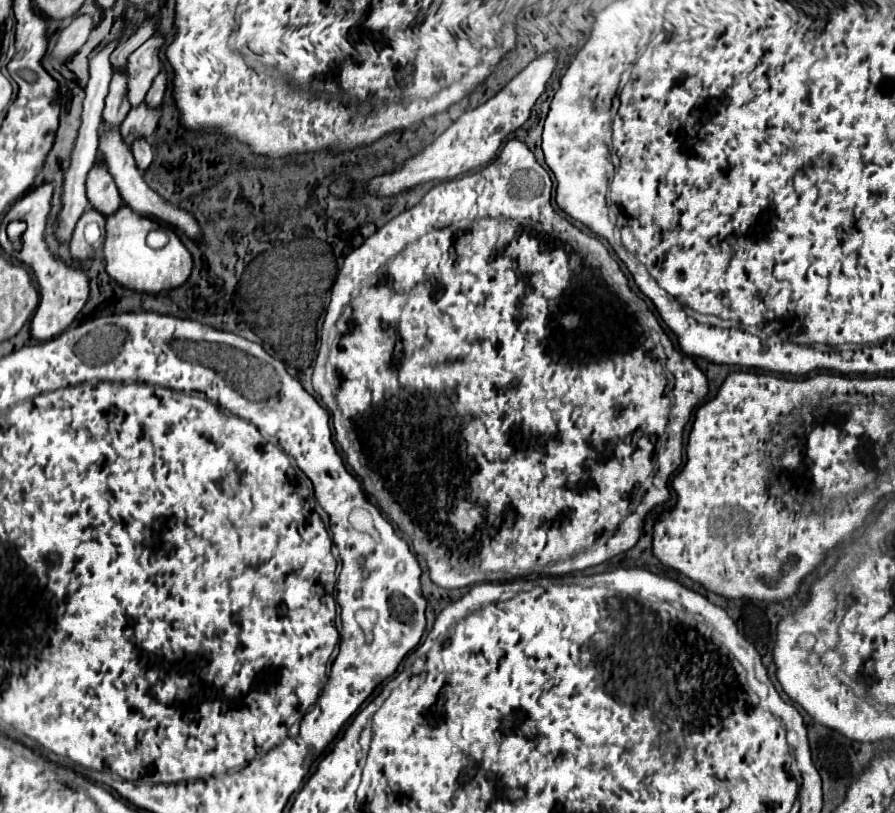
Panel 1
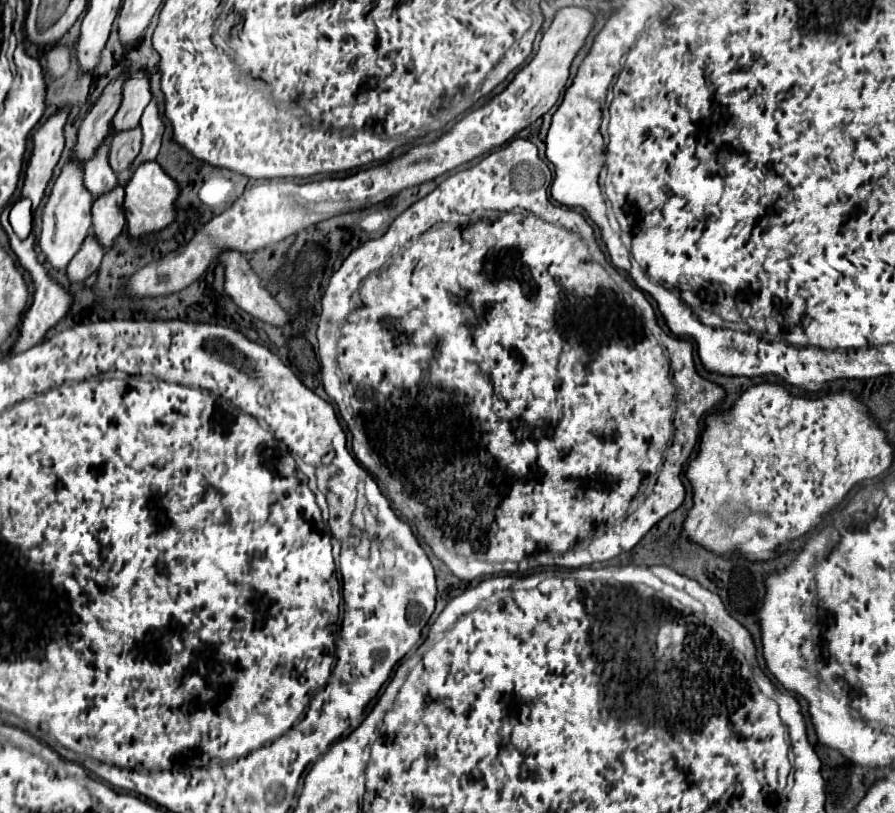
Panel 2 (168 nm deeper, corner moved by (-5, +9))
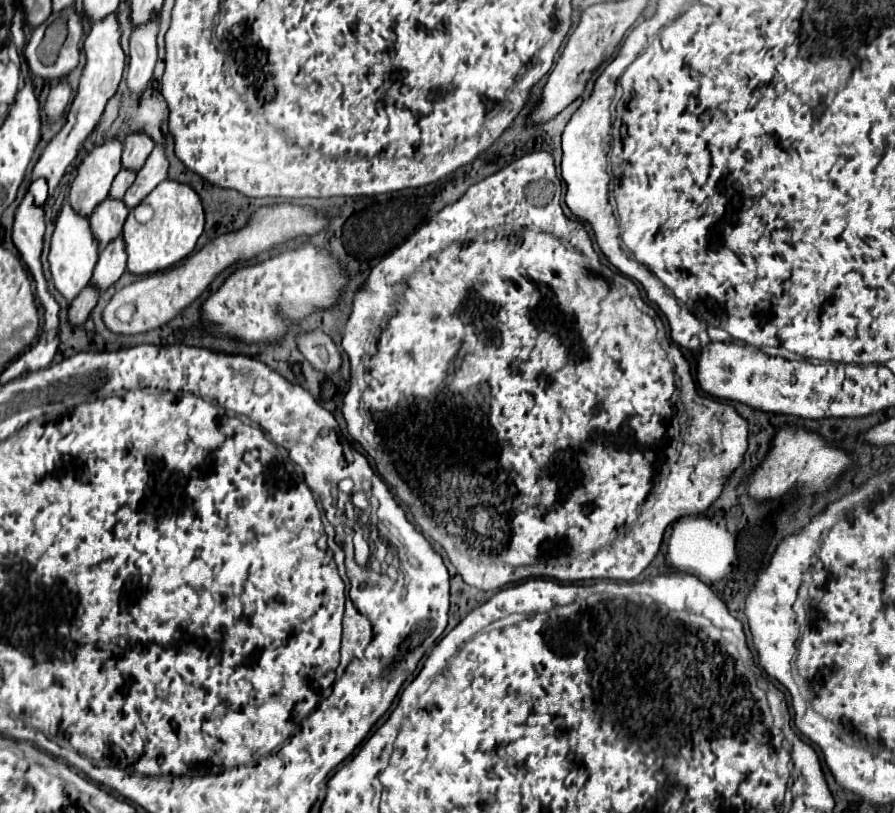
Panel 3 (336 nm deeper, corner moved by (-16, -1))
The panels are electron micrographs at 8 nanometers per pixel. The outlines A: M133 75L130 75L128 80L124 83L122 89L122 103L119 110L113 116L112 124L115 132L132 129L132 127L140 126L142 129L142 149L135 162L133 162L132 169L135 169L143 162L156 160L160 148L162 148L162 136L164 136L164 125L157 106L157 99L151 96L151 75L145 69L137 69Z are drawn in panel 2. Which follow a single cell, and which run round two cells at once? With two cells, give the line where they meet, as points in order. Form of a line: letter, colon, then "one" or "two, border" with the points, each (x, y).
A: two, border (152, 98), (142, 110), (138, 122), (139, 125)

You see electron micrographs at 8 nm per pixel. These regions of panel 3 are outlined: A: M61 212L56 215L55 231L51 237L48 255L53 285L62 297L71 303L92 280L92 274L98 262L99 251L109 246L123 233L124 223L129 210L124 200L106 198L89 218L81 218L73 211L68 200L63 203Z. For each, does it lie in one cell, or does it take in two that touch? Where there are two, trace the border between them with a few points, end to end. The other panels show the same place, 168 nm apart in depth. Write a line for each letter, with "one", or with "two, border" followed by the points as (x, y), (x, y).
A: two, border (89, 218), (89, 229), (100, 249)

